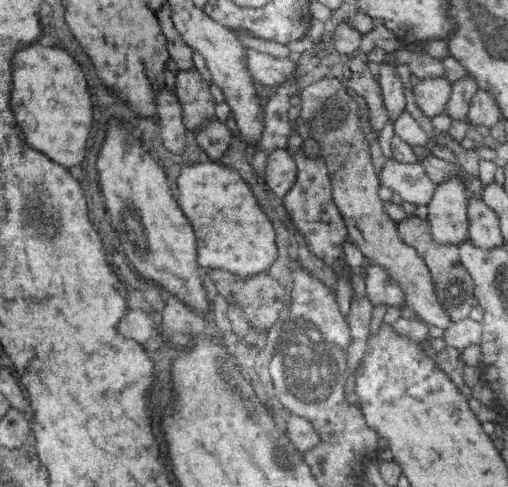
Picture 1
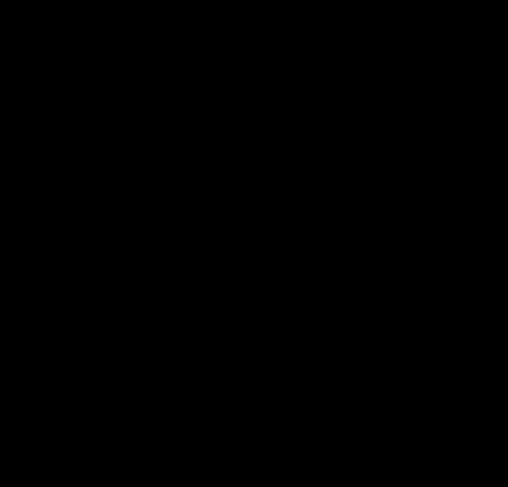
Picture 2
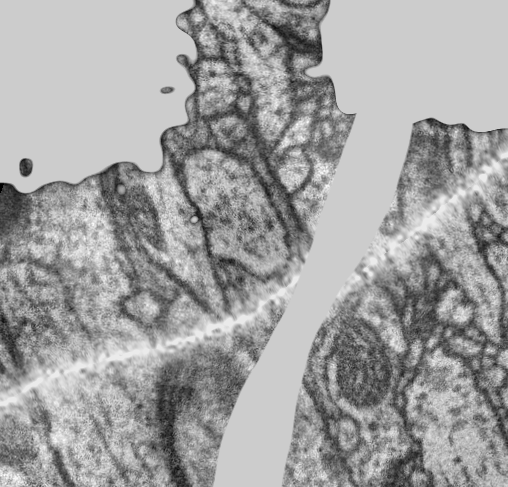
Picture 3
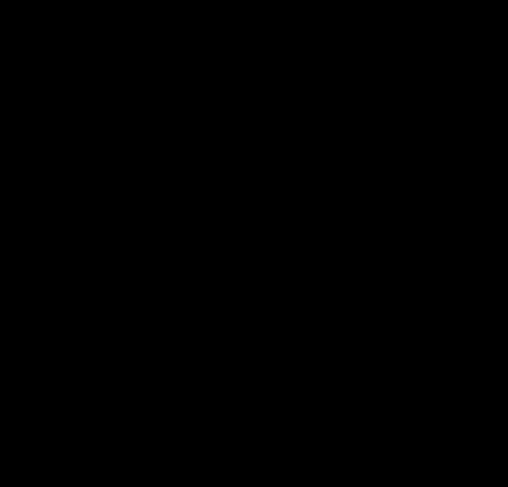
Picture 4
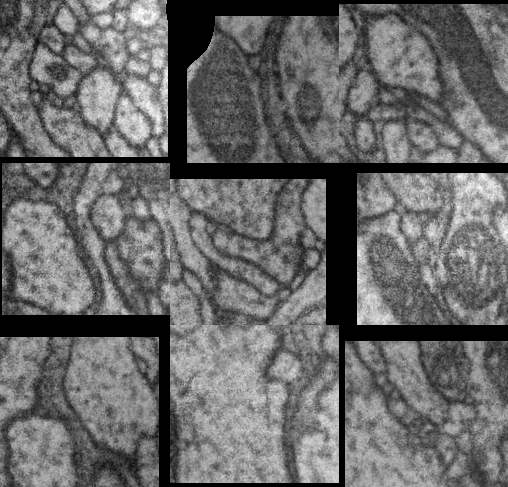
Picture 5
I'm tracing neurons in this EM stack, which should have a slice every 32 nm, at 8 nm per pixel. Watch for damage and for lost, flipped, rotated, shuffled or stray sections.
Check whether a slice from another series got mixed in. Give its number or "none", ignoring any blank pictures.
none

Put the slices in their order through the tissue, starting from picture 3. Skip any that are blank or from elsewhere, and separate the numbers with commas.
3, 1, 5

